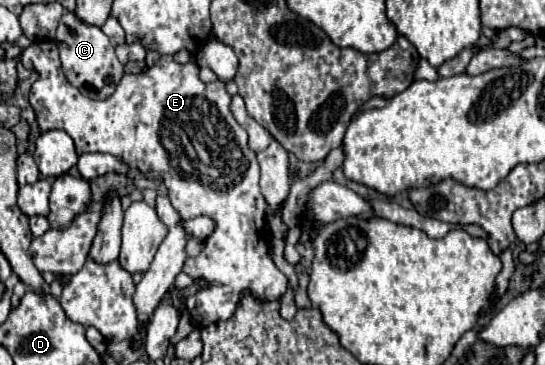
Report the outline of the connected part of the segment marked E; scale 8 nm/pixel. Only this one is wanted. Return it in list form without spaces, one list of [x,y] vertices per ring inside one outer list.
[[[37,41],[37,43],[29,45],[29,47],[23,51],[23,55],[21,55],[21,63],[23,63],[23,65],[33,65],[33,69],[39,73],[39,79],[37,79],[37,81],[33,83],[33,87],[31,87],[29,101],[31,101],[31,107],[33,107],[33,111],[35,111],[35,117],[37,117],[37,121],[39,121],[39,131],[41,131],[41,133],[51,131],[51,129],[61,129],[61,131],[69,133],[71,139],[75,141],[75,149],[77,149],[79,155],[101,151],[101,153],[111,153],[111,155],[115,155],[115,157],[121,157],[129,167],[143,171],[147,177],[163,179],[165,185],[167,185],[167,191],[169,191],[167,197],[171,199],[173,207],[181,213],[181,217],[191,219],[191,217],[199,217],[199,215],[209,215],[209,217],[215,219],[217,227],[215,227],[215,231],[205,239],[203,251],[201,251],[197,257],[187,259],[187,261],[185,261],[185,267],[183,267],[183,271],[185,271],[193,281],[199,281],[199,279],[207,281],[207,287],[199,289],[199,291],[193,293],[191,297],[187,297],[187,311],[189,311],[189,315],[191,315],[191,319],[193,319],[193,325],[195,325],[197,329],[203,329],[203,327],[207,327],[207,325],[211,325],[211,323],[215,323],[215,321],[221,321],[221,319],[229,319],[229,317],[237,311],[237,305],[241,303],[243,293],[249,293],[249,295],[253,295],[253,297],[257,297],[257,299],[261,299],[261,301],[279,301],[279,299],[283,297],[283,293],[285,293],[285,289],[287,289],[287,277],[275,267],[275,263],[273,263],[271,257],[269,257],[269,239],[271,239],[271,235],[269,235],[269,227],[267,227],[267,221],[265,221],[267,203],[265,203],[265,199],[263,199],[263,195],[261,195],[261,191],[259,191],[257,153],[247,145],[247,131],[245,131],[245,129],[237,123],[237,119],[233,117],[233,111],[231,111],[231,107],[229,107],[229,105],[231,105],[231,95],[225,91],[225,85],[223,85],[221,81],[203,83],[203,81],[199,81],[199,77],[197,77],[197,63],[195,63],[195,61],[189,61],[189,63],[181,65],[181,63],[173,61],[171,55],[161,55],[161,59],[159,59],[153,67],[149,67],[149,69],[145,69],[145,71],[141,71],[141,73],[137,73],[137,75],[125,73],[123,79],[121,79],[121,83],[117,85],[117,91],[115,91],[109,99],[105,99],[105,101],[95,101],[95,99],[85,97],[77,87],[69,85],[65,73],[61,73],[61,59],[59,59],[59,53],[57,53],[57,45],[55,45],[53,41]]]

